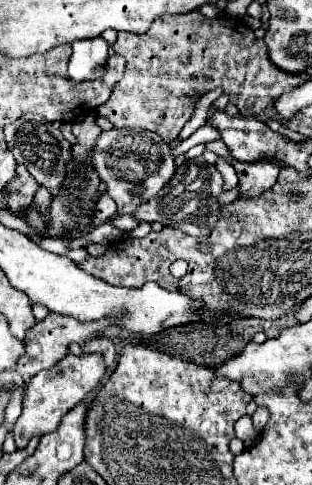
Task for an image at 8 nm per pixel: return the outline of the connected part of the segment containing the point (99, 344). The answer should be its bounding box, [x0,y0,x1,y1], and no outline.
[81,337,117,367]

